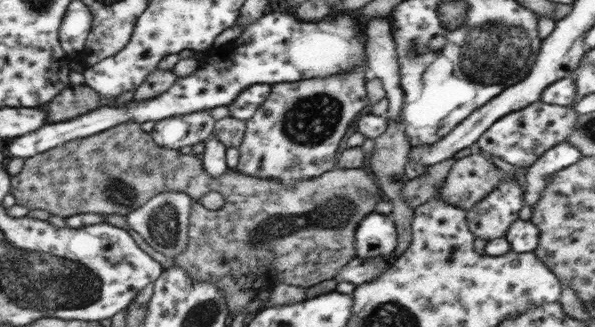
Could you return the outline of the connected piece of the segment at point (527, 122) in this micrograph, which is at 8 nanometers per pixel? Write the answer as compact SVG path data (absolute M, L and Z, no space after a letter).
M539 100L500 117L485 130L485 133L482 133L474 150L486 157L489 155L500 157L514 166L528 167L535 163L545 151L559 143L567 142L567 138L576 130L578 116L573 106L558 106Z

